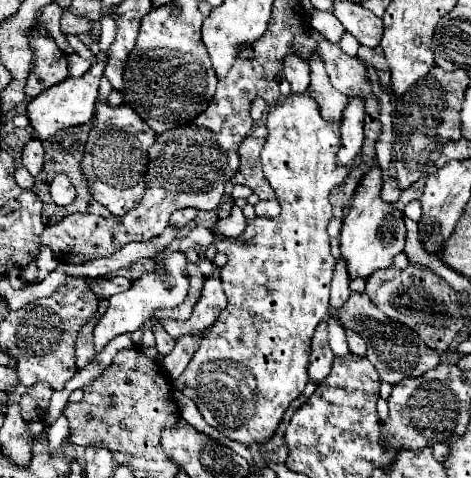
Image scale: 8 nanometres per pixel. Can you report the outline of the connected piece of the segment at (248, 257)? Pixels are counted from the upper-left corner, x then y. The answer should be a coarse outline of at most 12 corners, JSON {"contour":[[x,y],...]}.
{"contour":[[309,91],[271,107],[281,213],[217,251],[229,303],[173,381],[265,443],[329,313],[340,131]]}

